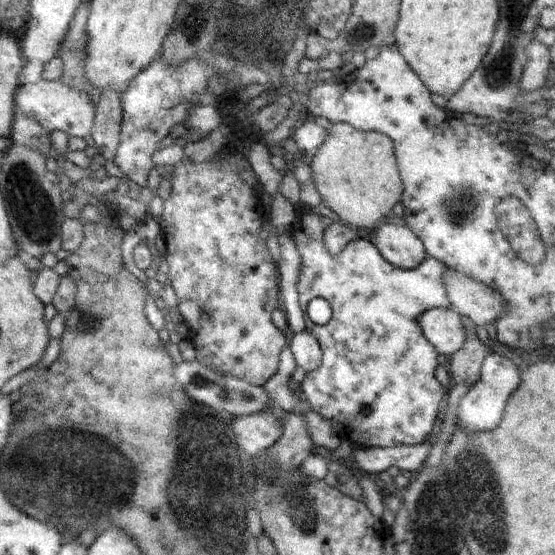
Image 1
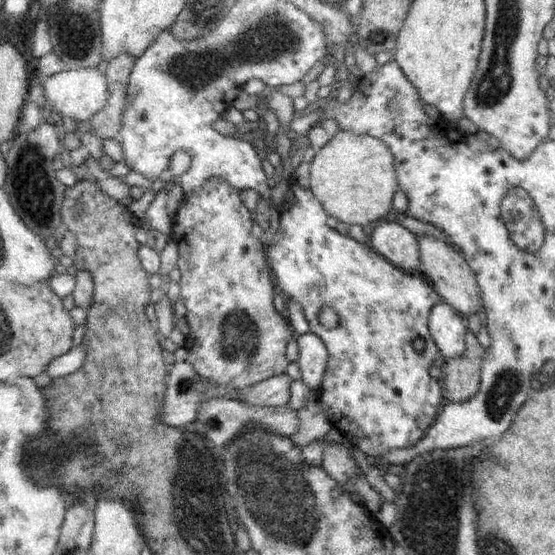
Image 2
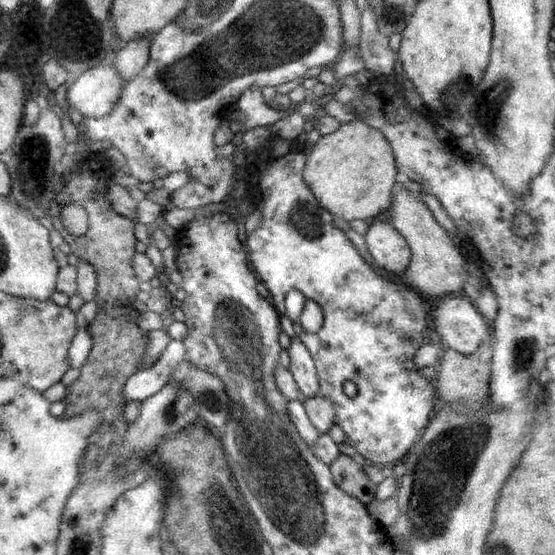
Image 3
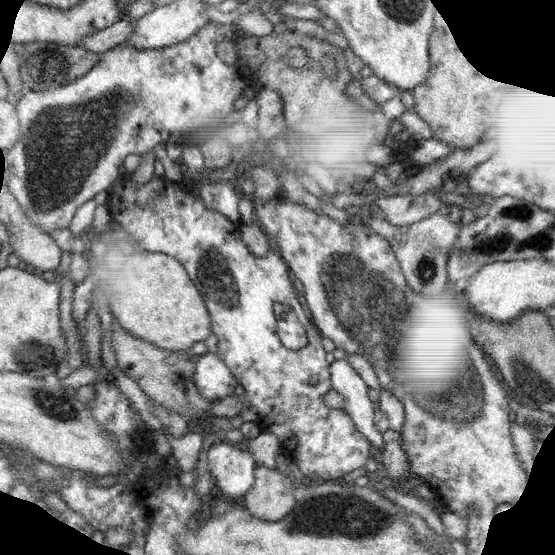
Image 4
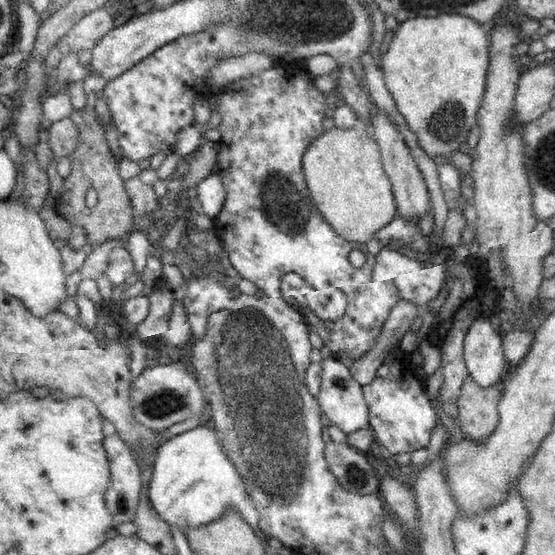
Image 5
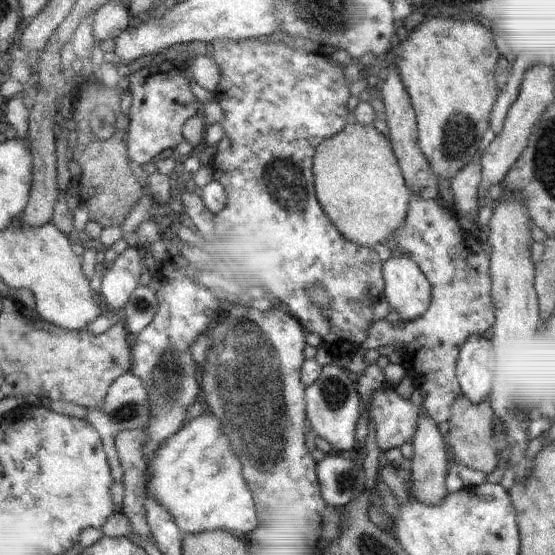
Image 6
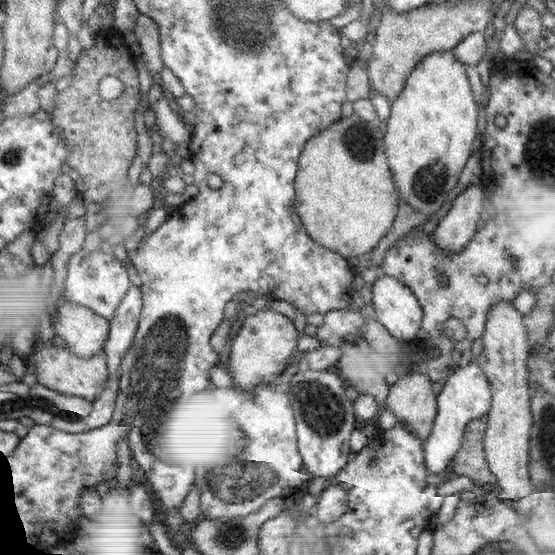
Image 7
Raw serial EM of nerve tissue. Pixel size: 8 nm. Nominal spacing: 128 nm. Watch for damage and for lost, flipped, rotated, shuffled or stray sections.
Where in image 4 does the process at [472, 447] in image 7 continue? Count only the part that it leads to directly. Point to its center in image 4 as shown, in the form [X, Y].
[270, 497]

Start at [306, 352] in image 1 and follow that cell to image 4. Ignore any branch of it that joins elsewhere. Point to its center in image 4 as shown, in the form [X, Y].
[345, 383]

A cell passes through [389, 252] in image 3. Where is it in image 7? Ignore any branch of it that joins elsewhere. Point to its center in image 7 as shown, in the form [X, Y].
[395, 306]

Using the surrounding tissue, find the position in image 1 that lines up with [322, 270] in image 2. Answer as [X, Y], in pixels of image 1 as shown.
[322, 275]

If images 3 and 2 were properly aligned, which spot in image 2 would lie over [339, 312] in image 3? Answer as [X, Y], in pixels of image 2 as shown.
[360, 315]

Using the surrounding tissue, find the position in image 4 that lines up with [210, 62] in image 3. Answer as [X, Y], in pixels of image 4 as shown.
[122, 102]

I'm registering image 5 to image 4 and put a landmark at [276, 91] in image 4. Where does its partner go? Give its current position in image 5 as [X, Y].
[111, 189]

